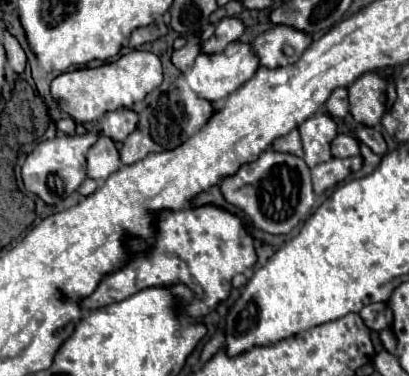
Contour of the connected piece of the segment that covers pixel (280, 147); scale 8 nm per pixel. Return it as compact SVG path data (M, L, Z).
M292 129L292 133L284 135L284 137L278 137L272 147L280 153L290 153L290 155L296 155L296 157L302 157L302 143L300 143L300 135L298 135L298 129Z

